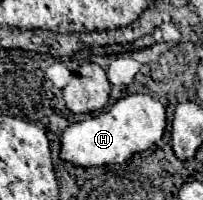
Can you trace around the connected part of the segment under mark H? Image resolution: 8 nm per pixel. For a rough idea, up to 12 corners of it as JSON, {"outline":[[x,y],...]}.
{"outline":[[130,94],[70,124],[60,158],[84,168],[122,164],[154,146],[164,106]]}

